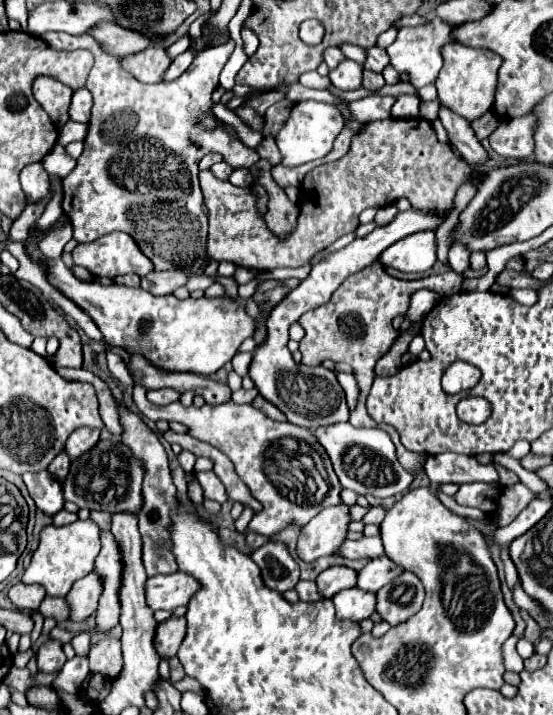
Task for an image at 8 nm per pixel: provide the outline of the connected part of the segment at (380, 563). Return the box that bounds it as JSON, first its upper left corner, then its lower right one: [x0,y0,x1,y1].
[358,557,404,593]

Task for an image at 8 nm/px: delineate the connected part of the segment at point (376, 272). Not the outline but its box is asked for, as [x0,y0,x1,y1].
[300,263,464,427]

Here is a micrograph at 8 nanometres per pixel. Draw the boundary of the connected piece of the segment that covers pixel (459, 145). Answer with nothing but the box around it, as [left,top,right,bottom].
[438,103,488,165]

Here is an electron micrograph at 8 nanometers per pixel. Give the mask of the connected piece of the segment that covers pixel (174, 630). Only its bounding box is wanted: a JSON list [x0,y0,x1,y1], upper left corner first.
[154,617,186,659]

